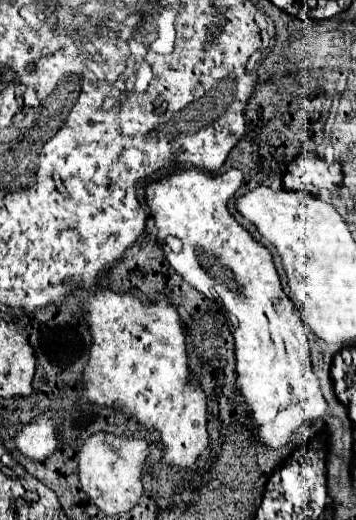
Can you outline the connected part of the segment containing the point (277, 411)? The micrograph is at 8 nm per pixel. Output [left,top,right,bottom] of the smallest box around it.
[145,168,327,450]

